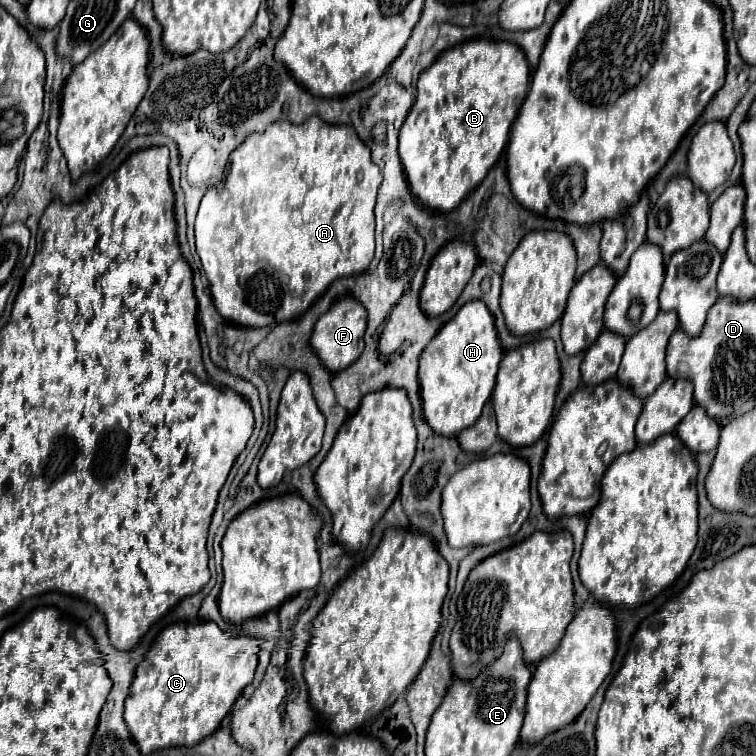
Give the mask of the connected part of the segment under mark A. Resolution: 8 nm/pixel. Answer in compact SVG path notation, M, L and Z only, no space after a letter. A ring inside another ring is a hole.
M308 117L304 123L294 125L290 121L276 121L266 127L262 133L252 133L240 147L236 147L230 155L230 165L224 175L222 187L220 189L210 189L206 197L200 203L198 217L196 217L196 253L200 257L202 269L210 281L210 291L212 299L216 303L216 311L230 323L236 323L240 327L268 327L284 321L292 321L298 315L302 315L326 289L332 281L348 275L356 275L368 269L368 265L374 259L374 203L376 203L376 191L382 183L382 175L378 167L372 163L372 153L370 147L358 137L354 127L350 125L328 125L320 117ZM276 249L276 253L284 253L282 257L276 255L276 261L284 259L286 263L286 273L280 273L278 269L272 271L270 275L270 251Z

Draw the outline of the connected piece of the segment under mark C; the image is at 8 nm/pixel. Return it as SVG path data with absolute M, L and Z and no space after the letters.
M212 621L168 625L136 667L126 697L124 721L144 755L178 745L196 745L212 735L230 713L258 665L260 639L226 635Z

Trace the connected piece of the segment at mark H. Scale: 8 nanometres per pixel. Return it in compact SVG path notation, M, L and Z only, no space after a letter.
M480 301L466 303L438 331L438 335L424 349L418 369L424 419L432 431L444 437L454 437L462 429L476 423L484 403L492 395L502 353L494 319Z

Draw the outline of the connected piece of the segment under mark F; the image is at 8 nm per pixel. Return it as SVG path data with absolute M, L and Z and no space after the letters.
M346 297L346 299L336 301L326 313L320 315L320 319L314 325L310 345L316 351L316 355L322 359L324 367L336 373L340 369L350 367L360 357L364 349L364 333L366 333L366 311L360 305L360 301Z

